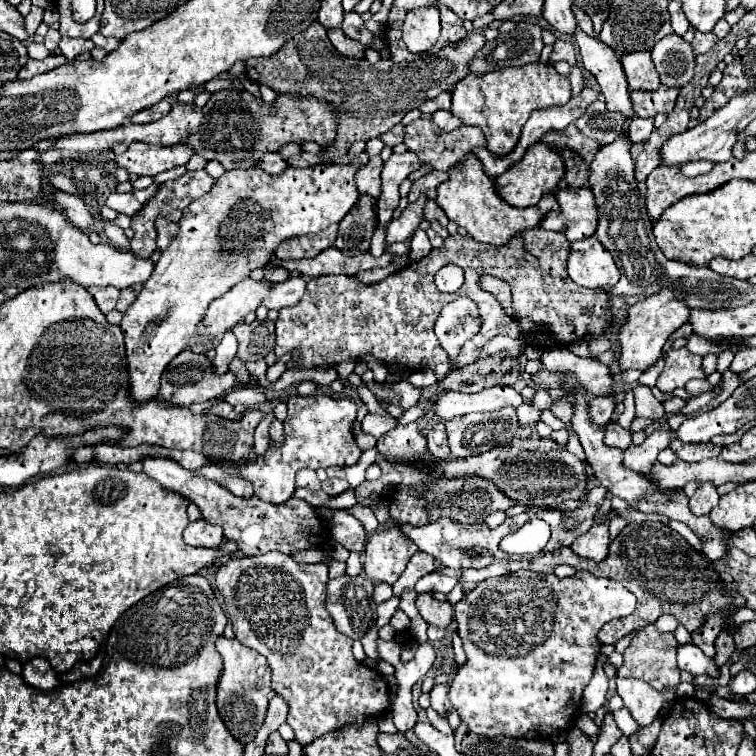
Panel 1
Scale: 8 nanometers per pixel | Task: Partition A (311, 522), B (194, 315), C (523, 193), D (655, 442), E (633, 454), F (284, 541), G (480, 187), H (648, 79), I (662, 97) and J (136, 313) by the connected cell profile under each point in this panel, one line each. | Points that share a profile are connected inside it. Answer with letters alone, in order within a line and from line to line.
A F
B J
C
D E
G
H
I

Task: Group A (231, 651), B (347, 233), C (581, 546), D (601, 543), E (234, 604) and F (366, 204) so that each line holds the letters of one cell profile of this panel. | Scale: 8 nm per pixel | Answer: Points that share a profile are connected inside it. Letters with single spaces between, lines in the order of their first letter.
A
B F
C D
E

